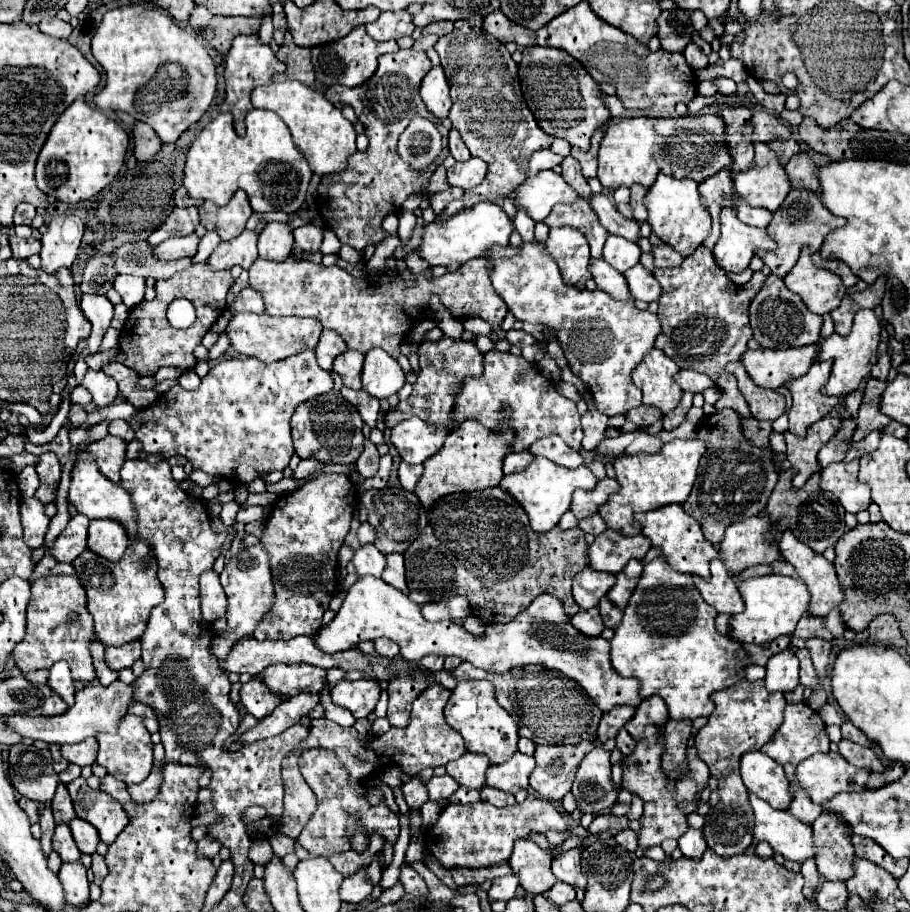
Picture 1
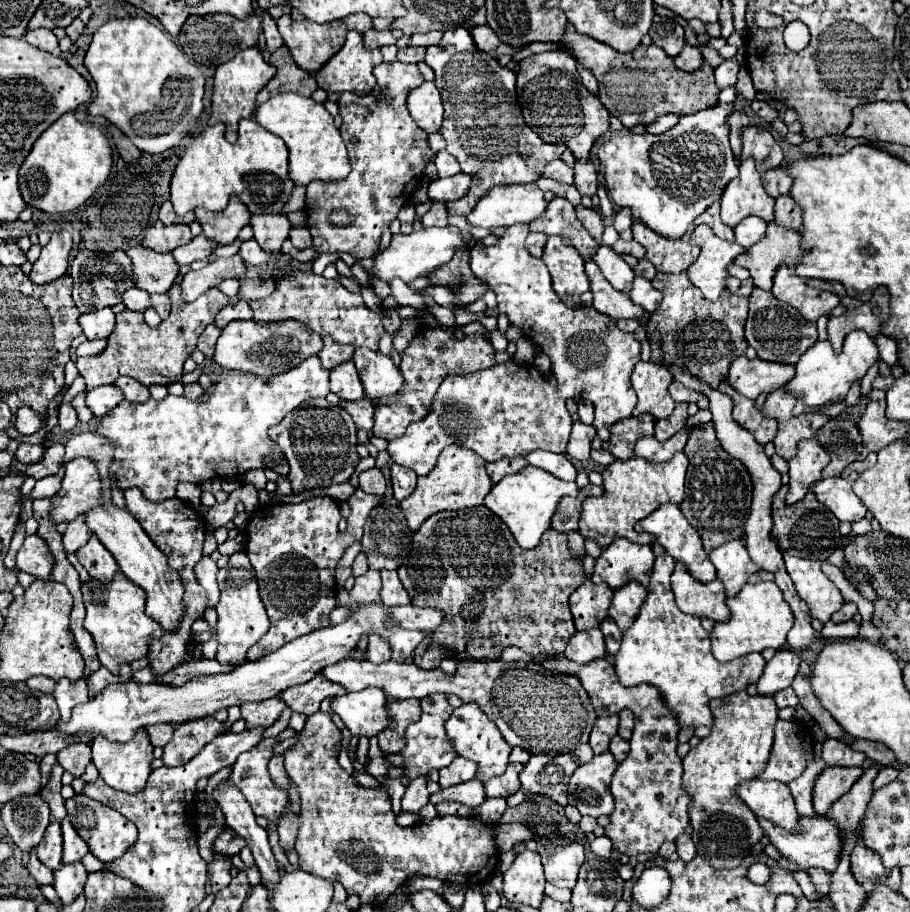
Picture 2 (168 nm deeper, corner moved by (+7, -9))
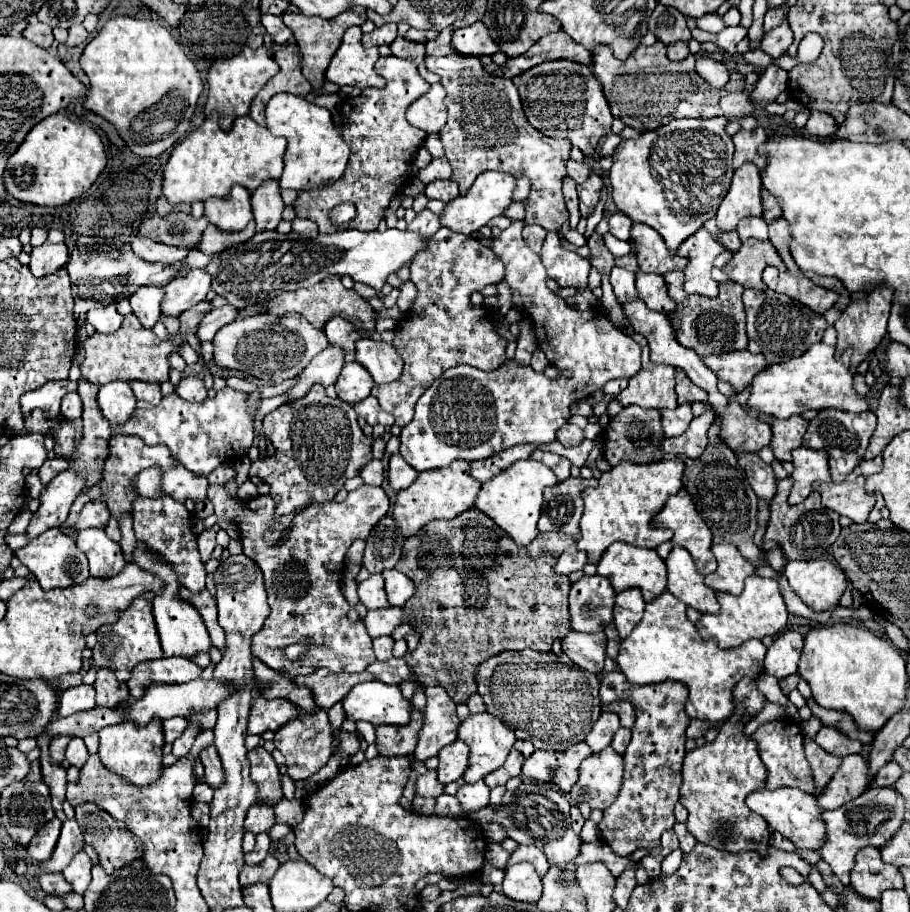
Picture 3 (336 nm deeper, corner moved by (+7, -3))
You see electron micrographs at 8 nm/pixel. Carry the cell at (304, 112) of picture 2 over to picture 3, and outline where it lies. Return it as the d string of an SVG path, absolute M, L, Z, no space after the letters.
M279 93L267 103L267 129L273 135L287 137L289 145L285 151L285 167L279 179L281 189L315 189L335 183L347 165L349 147L341 139L341 133L331 121L331 113L303 97L291 93Z

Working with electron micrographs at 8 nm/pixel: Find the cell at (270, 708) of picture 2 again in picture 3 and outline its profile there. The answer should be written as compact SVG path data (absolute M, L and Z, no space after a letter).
M257 695L251 705L249 715L249 733L261 735L265 731L279 731L289 719L295 719L299 715L297 707L289 703L287 699L265 699Z

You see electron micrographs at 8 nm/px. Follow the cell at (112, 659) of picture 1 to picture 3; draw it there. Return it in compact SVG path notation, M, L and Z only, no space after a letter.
M99 669L97 671L97 679L95 679L93 687L97 691L97 705L115 707L117 703L129 701L127 685L119 683L117 677L113 675L113 671L109 671L109 669Z

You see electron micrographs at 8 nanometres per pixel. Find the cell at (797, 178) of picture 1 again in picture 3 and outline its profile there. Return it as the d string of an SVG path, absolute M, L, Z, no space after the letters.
M783 217L777 219L777 221L773 221L773 223L769 225L769 241L773 243L773 247L775 247L777 253L781 255L781 259L783 259L787 271L789 271L791 275L801 275L799 267L795 265L795 261L793 261L789 249L787 249L787 241L789 241L789 239L791 239L791 235L789 235L789 223L787 223Z

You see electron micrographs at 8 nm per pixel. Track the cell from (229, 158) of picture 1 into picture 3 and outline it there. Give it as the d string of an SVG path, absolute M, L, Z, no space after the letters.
M213 111L201 127L191 131L171 153L163 169L163 195L169 203L193 203L209 197L227 197L235 183L255 191L267 179L279 179L283 171L285 137L275 137L267 127L257 125L249 115L237 117L231 131L219 127L219 115Z

